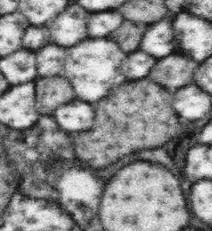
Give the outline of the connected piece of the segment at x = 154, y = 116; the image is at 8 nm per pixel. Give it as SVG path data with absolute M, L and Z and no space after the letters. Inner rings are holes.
M141 78L135 82L123 82L115 86L111 92L113 94L107 100L101 100L99 106L95 108L97 122L93 122L93 126L83 132L83 140L93 140L93 142L75 144L77 158L87 160L93 168L103 168L131 152L159 148L177 134L179 122L175 110L171 108L173 96L167 90L163 90L159 84L151 82L149 78ZM105 116L111 122L105 122Z

